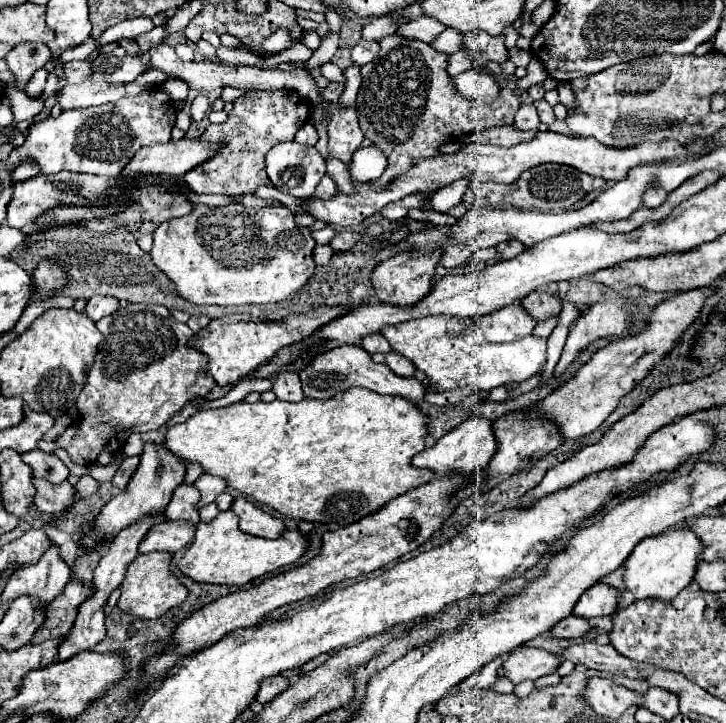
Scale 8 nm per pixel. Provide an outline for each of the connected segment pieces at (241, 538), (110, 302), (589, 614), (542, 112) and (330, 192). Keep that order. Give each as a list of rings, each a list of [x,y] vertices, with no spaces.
[[[221,511],[213,521],[199,523],[195,527],[195,537],[179,561],[183,575],[199,583],[225,583],[225,585],[245,585],[265,573],[271,573],[283,565],[295,563],[307,549],[307,537],[299,531],[287,531],[279,539],[251,537],[243,533],[237,525],[233,511]]]
[[[97,295],[97,297],[91,297],[87,301],[87,309],[85,311],[87,311],[91,321],[99,321],[101,317],[107,317],[107,315],[115,313],[117,309],[119,309],[119,301],[115,297],[101,297],[101,295]]]
[[[595,583],[577,601],[573,613],[587,619],[593,619],[599,615],[613,615],[619,609],[619,603],[621,603],[621,593],[613,585]]]
[[[541,99],[541,101],[535,101],[533,105],[537,107],[537,111],[539,111],[539,117],[541,117],[541,123],[543,123],[543,125],[551,125],[551,123],[555,121],[553,107],[551,107],[551,105],[549,105],[545,99]]]
[[[325,174],[318,184],[313,196],[321,199],[331,199],[337,191],[338,187],[334,180],[328,174]]]

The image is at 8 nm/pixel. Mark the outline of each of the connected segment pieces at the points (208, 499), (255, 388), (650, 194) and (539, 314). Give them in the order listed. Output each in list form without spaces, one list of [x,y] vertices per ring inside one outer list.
[[[205,473],[193,485],[199,489],[199,495],[201,495],[201,499],[197,501],[197,509],[205,507],[207,503],[213,503],[215,497],[219,493],[223,493],[227,487],[227,483],[221,477],[213,477],[213,475],[205,475]]]
[[[256,379],[256,380],[243,380],[237,383],[224,397],[214,400],[207,401],[202,397],[196,398],[194,401],[200,410],[209,408],[221,408],[226,407],[232,403],[243,401],[245,397],[251,392],[263,393],[271,390],[273,382],[269,379]]]
[[[647,189],[643,195],[643,205],[645,207],[659,207],[659,205],[663,205],[665,199],[667,199],[665,189]]]
[[[545,291],[529,293],[527,295],[527,303],[525,303],[525,299],[521,303],[529,311],[529,315],[535,317],[537,321],[551,319],[551,317],[557,317],[561,313],[561,301],[559,301],[559,297],[555,297],[551,293],[545,293]]]

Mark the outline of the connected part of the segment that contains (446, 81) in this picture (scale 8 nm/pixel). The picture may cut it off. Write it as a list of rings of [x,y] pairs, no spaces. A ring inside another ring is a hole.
[[[397,33],[383,37],[379,57],[371,65],[361,67],[361,87],[357,93],[355,109],[363,135],[385,153],[387,167],[383,175],[369,181],[373,189],[383,189],[391,181],[407,173],[411,165],[427,157],[437,157],[439,147],[445,143],[459,143],[471,133],[479,133],[491,127],[513,125],[519,109],[519,97],[513,89],[501,87],[499,97],[491,105],[481,105],[461,97],[451,77],[447,75],[447,53],[433,49],[425,41],[407,39]]]

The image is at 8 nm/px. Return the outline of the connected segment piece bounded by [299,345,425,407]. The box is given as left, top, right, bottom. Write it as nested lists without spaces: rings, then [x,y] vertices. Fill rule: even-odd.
[[[341,345],[341,347],[325,351],[323,355],[315,357],[315,361],[307,365],[307,369],[301,369],[299,377],[301,377],[303,393],[307,399],[331,399],[337,393],[347,391],[349,387],[367,387],[377,393],[405,397],[407,401],[415,403],[415,407],[419,407],[425,401],[425,387],[421,381],[417,381],[415,377],[409,377],[409,379],[395,377],[395,373],[391,373],[387,365],[375,363],[371,355],[363,347],[357,347],[357,345]]]

